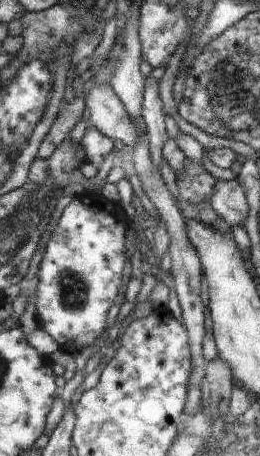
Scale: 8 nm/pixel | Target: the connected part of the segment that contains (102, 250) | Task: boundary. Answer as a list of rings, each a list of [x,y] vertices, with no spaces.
[[[99,192],[77,195],[64,209],[59,224],[47,243],[47,253],[40,267],[36,306],[41,328],[47,330],[61,343],[62,351],[83,352],[85,347],[90,346],[104,334],[111,334],[111,330],[107,327],[107,317],[111,307],[118,303],[121,297],[123,271],[127,265],[125,243],[131,221],[120,203],[107,199]]]

